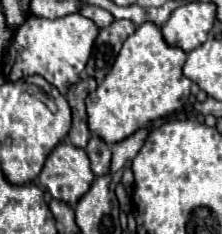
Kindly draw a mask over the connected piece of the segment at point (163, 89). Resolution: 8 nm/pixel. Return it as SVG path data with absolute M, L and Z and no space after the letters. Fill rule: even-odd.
M154 23L140 25L124 41L122 51L118 53L102 85L86 97L90 133L112 145L134 135L138 129L148 127L154 119L184 109L192 89L192 81L182 75L184 61L186 53L182 49L168 47L160 27Z

